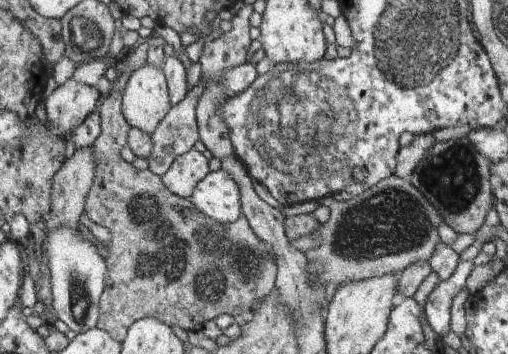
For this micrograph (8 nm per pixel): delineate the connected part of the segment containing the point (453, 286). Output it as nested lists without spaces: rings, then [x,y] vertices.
[[[472,260],[458,261],[454,273],[440,281],[426,297],[424,316],[430,329],[443,338],[449,332],[450,307],[455,295],[465,287],[465,281],[472,271]]]

